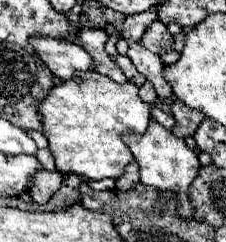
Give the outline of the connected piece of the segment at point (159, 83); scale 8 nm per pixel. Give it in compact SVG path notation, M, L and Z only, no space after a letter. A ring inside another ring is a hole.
M128 40L128 44L130 44L130 50L128 50L126 56L132 60L132 64L136 66L136 70L140 74L144 74L146 80L152 82L152 86L156 90L156 96L162 98L162 100L172 98L172 88L170 88L170 84L162 76L164 64L162 64L160 56L154 54L154 52L150 52L150 50L146 50L146 48L142 48L140 42Z

